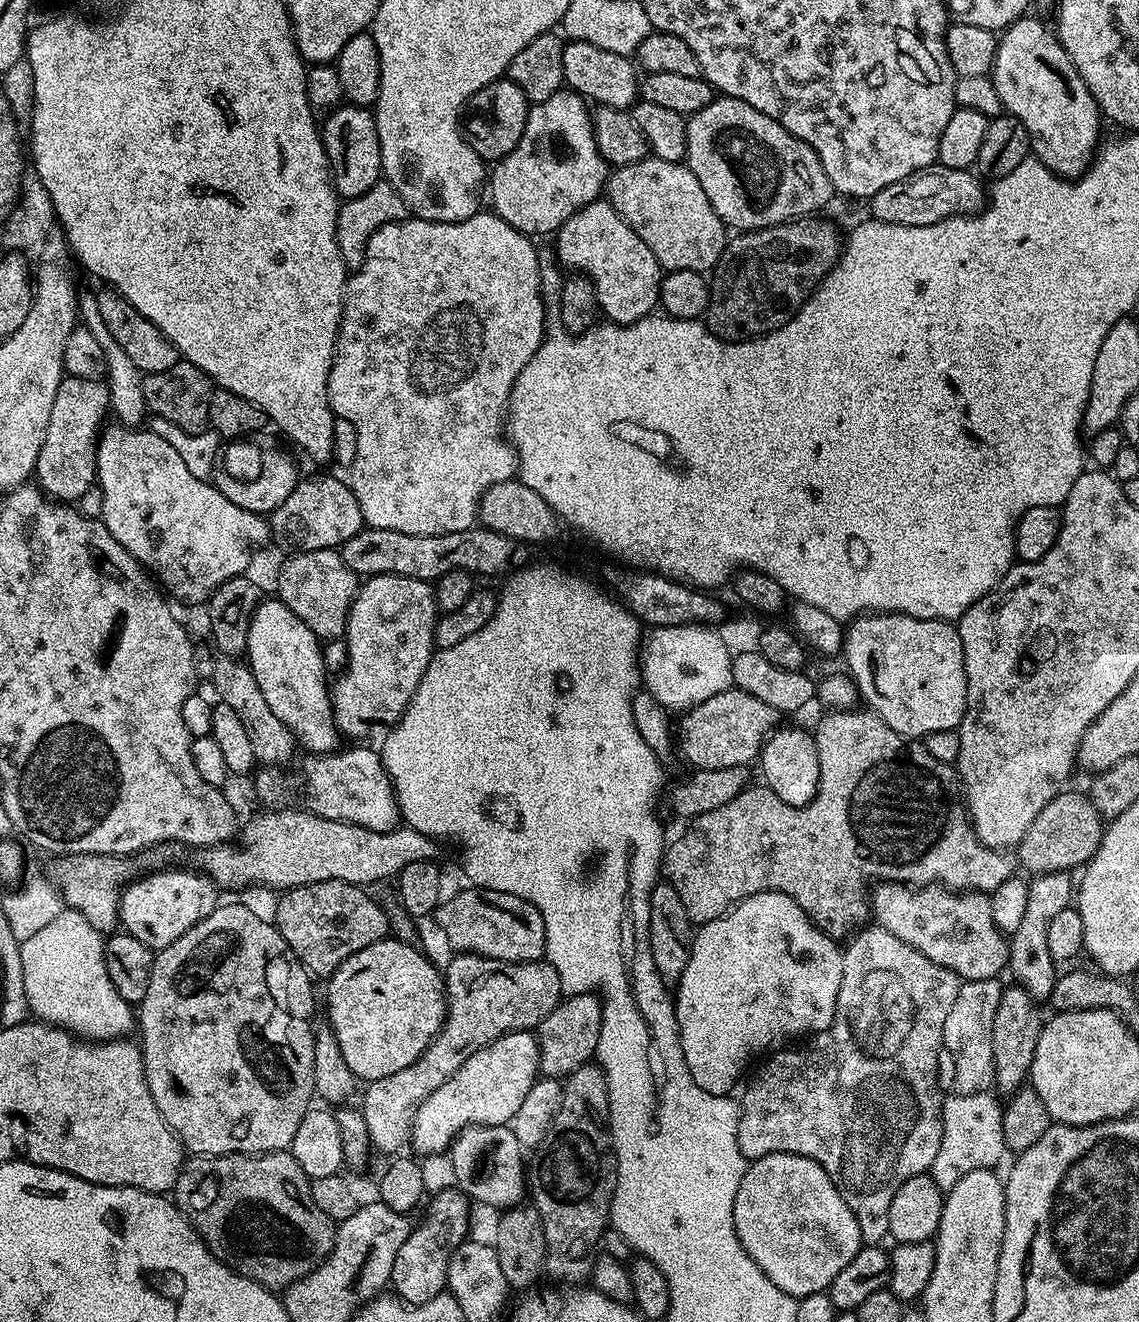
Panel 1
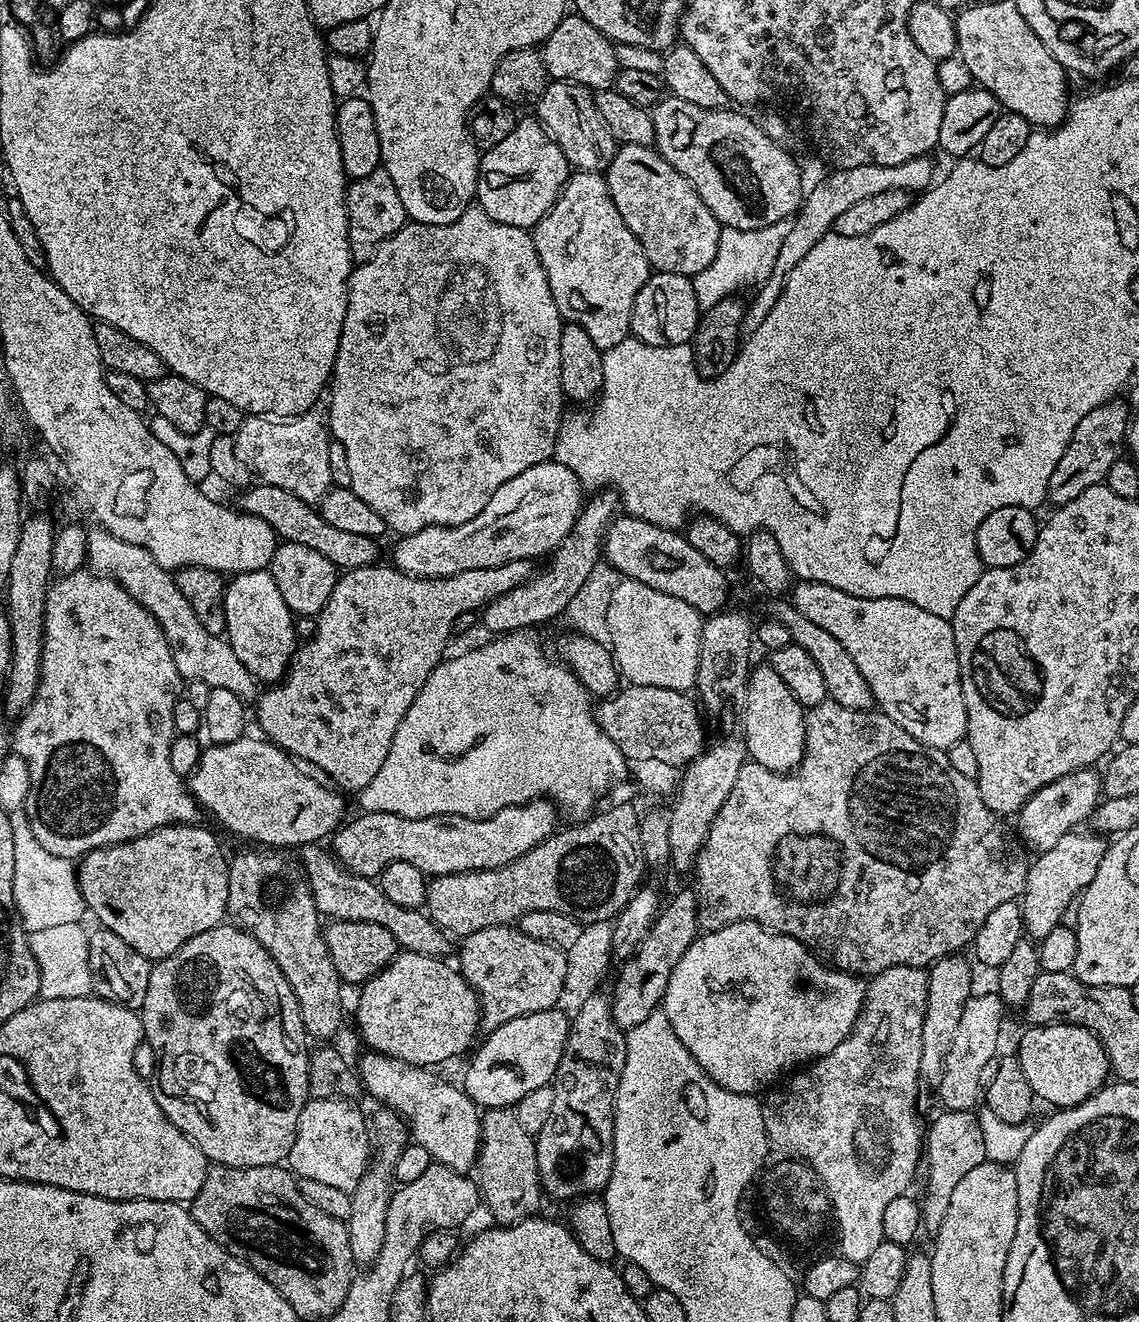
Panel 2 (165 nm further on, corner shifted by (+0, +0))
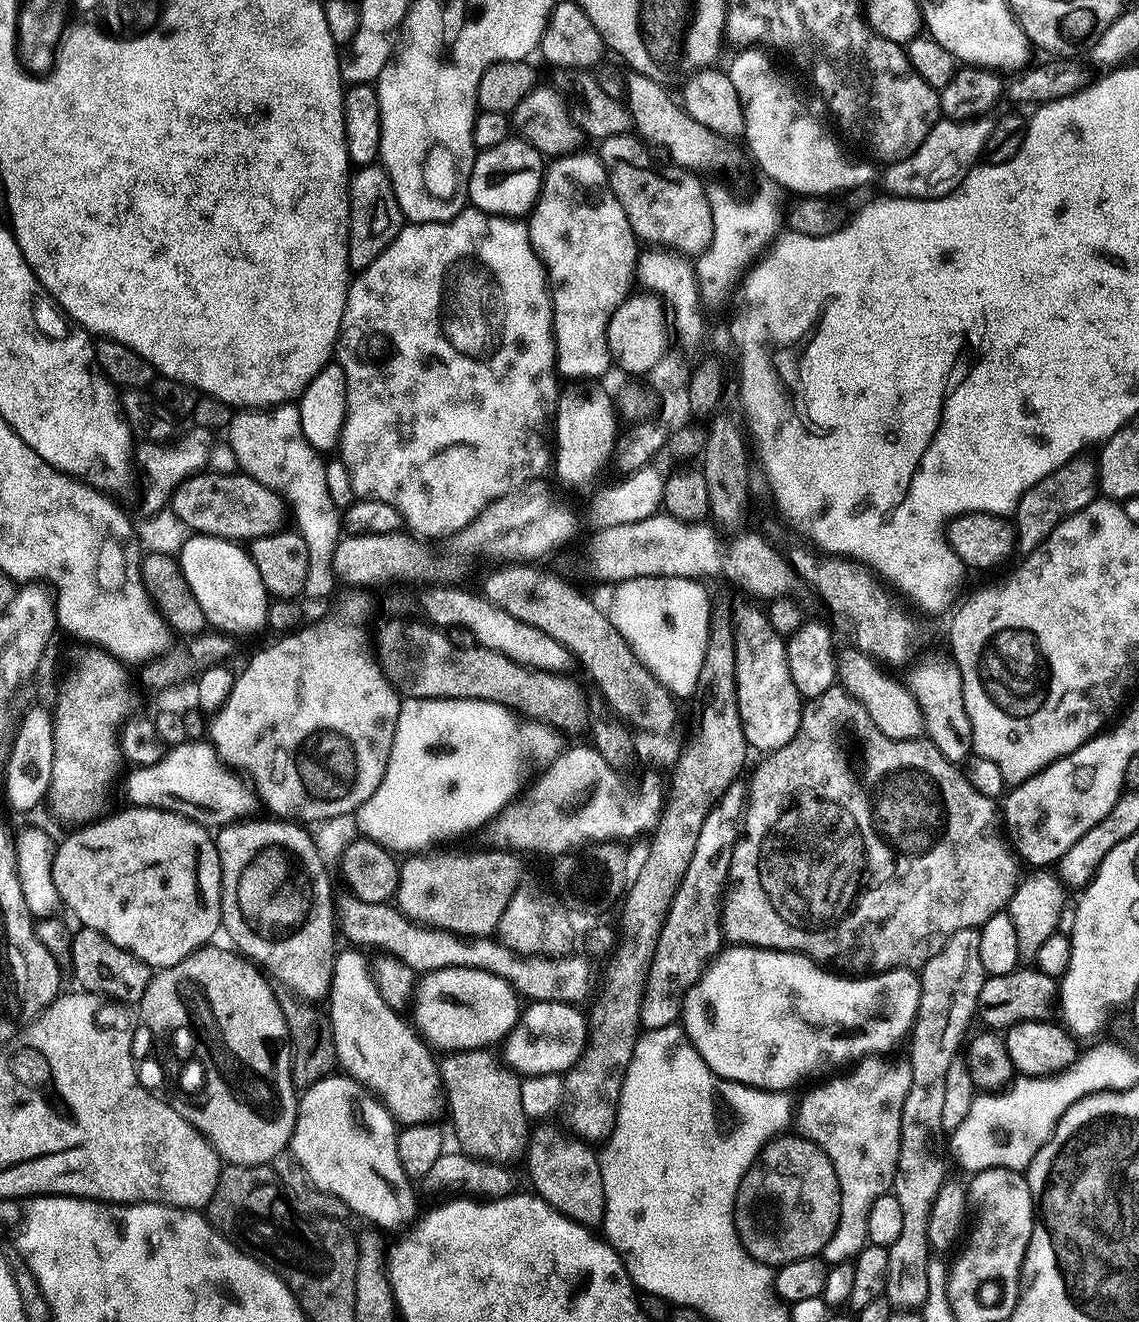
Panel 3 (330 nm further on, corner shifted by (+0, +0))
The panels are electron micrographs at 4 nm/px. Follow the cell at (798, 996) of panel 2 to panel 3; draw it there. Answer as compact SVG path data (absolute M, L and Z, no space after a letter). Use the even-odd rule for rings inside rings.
M728 946L708 965L708 969L700 975L697 984L684 996L682 1027L688 1036L688 1040L698 1050L698 1054L702 1054L706 1066L710 1066L710 1070L714 1070L714 1074L719 1076L721 1080L733 1080L751 1088L765 1088L768 1092L788 1092L792 1090L795 1084L802 1083L807 1076L824 1078L837 1070L843 1069L840 1068L843 1064L852 1066L865 1058L879 1057L879 1052L890 1051L903 1036L905 1039L911 1033L912 1024L916 1020L919 1001L920 978L910 968L891 968L888 972L877 972L875 974L864 974L859 978L849 978L847 975L837 974L835 971L821 966L810 957L803 956L801 952L776 952L772 948Z

